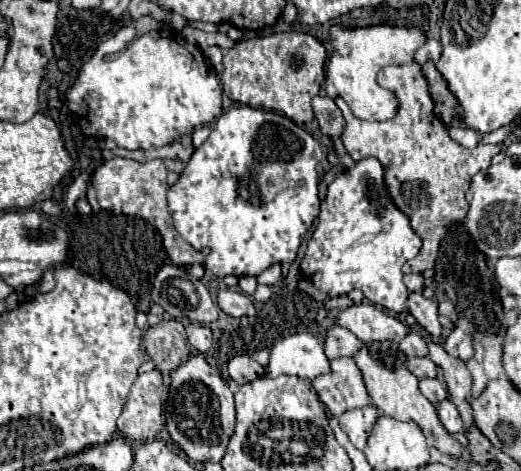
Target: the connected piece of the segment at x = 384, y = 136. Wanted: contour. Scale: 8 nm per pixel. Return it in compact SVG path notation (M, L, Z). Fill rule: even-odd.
M418 62L402 66L386 66L378 72L378 84L396 92L400 100L398 114L384 122L364 122L352 116L352 110L342 98L336 98L336 106L346 118L342 142L352 160L374 156L386 168L386 184L396 206L408 214L414 232L422 240L422 248L416 258L408 260L402 268L404 274L433 269L438 256L438 238L442 238L442 226L450 218L464 218L468 212L466 192L470 178L486 170L490 160L500 152L496 144L480 144L468 150L454 142L446 130L446 124L434 114L434 100L430 96L428 80L422 74Z

